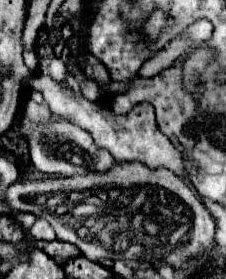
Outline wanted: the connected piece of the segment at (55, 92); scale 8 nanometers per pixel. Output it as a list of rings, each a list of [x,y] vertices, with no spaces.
[[[34,74],[30,80],[26,80],[26,84],[32,86],[34,90],[40,90],[42,92],[42,96],[44,96],[44,100],[50,106],[50,110],[52,110],[54,116],[60,116],[64,120],[70,120],[72,124],[76,124],[76,126],[84,128],[86,132],[90,132],[92,138],[94,138],[94,144],[98,148],[108,150],[114,156],[116,162],[142,162],[150,170],[166,168],[166,170],[174,172],[178,178],[188,180],[182,152],[178,152],[174,148],[174,144],[160,132],[160,128],[156,126],[154,108],[150,104],[136,104],[128,114],[118,116],[118,114],[114,114],[106,106],[98,106],[96,102],[88,102],[82,94],[74,94],[70,98],[66,94],[66,90],[62,90],[60,82],[54,82],[50,76]]]

